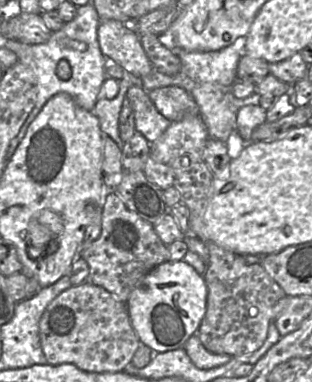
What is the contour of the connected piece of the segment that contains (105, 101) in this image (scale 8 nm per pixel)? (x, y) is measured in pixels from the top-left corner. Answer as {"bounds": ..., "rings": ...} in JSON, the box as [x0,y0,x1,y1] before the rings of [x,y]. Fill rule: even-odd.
{"bounds":[93,76,133,147],"rings":[[[124,76],[118,82],[118,94],[113,99],[106,98],[103,87],[94,106],[93,113],[99,120],[100,129],[103,136],[106,135],[122,147],[123,143],[119,134],[119,117],[123,107],[123,102],[127,97],[127,91],[133,85],[130,76]]]}

